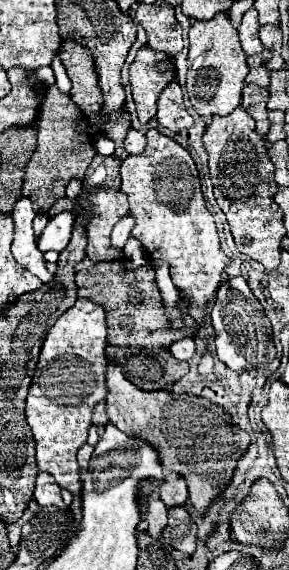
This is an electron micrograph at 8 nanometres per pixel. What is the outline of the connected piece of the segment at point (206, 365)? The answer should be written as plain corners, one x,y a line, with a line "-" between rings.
205,348
203,356
201,356
201,362
199,362
199,366
197,366
197,372
199,372
201,376
207,376
207,374
213,372
213,368
215,368
215,358
213,358
211,350

